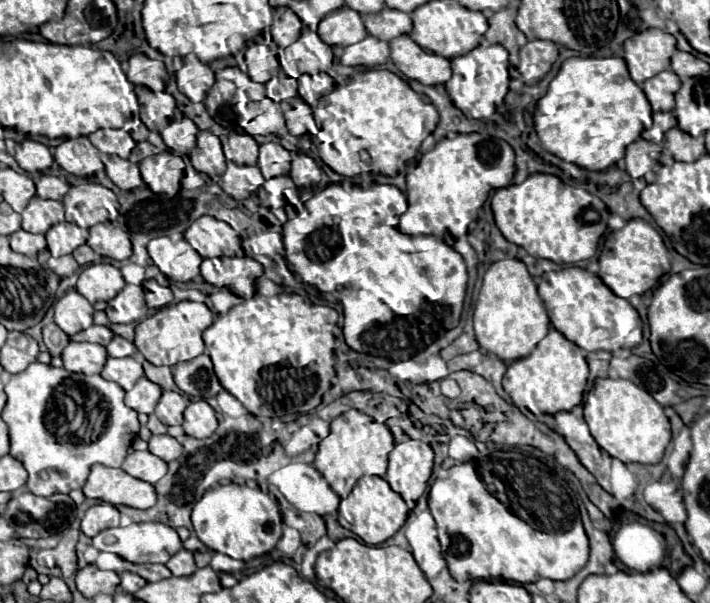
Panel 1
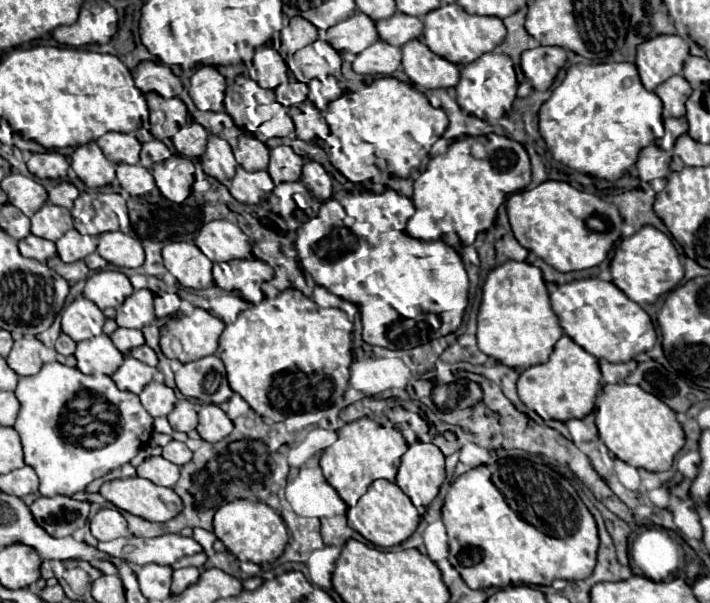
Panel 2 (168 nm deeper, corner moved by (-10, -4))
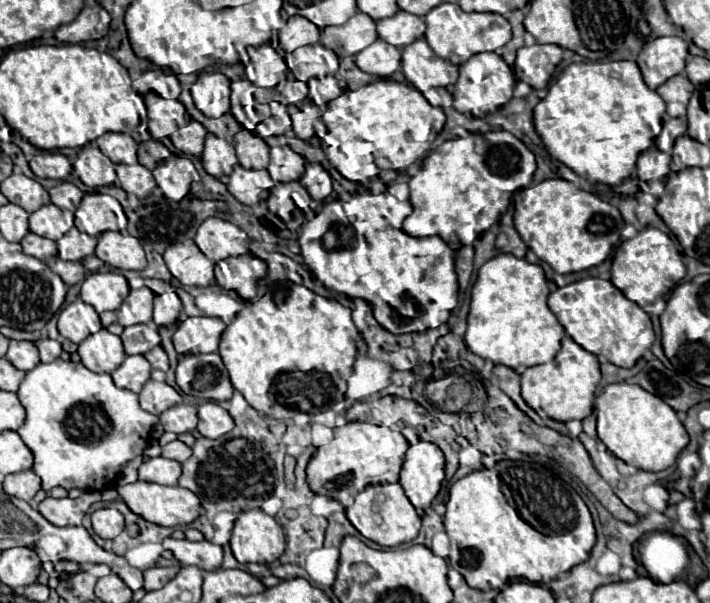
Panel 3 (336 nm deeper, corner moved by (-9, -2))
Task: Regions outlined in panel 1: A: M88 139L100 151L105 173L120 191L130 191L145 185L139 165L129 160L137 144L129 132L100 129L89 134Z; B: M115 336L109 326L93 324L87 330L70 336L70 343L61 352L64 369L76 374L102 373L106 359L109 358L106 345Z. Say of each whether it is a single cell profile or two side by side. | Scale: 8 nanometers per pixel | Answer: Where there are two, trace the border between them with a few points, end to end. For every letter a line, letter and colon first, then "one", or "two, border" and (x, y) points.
A: two, border (101, 155), (115, 154), (128, 159)
B: two, border (70, 341), (84, 340), (100, 343), (104, 346)

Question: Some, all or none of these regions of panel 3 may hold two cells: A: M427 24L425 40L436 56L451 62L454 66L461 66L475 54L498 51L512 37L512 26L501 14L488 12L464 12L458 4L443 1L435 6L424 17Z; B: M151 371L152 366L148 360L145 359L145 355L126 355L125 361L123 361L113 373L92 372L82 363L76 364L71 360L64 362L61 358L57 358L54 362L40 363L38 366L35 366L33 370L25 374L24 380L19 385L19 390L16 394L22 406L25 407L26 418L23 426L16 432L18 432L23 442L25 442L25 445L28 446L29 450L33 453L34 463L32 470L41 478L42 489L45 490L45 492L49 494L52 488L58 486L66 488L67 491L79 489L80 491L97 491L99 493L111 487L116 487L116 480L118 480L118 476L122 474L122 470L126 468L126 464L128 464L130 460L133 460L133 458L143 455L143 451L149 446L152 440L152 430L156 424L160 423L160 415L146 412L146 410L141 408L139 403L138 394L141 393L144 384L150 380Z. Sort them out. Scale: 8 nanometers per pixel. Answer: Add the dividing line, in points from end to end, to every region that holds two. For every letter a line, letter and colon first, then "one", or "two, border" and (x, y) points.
A: one
B: two, border (110, 373), (112, 381), (117, 386), (130, 389), (137, 395)

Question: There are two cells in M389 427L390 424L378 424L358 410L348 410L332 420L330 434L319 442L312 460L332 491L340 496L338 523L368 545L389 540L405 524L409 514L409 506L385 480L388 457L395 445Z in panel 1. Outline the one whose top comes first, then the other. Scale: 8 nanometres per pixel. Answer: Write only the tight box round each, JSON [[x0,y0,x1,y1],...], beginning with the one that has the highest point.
[[312,410,395,502],[338,475,408,545]]

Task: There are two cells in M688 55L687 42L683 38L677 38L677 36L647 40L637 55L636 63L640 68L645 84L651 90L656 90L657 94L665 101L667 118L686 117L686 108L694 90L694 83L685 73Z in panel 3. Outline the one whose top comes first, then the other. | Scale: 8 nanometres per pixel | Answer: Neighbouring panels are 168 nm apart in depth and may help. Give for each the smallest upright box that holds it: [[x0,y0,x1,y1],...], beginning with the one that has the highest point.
[[636,36,688,90],[656,73,694,117]]

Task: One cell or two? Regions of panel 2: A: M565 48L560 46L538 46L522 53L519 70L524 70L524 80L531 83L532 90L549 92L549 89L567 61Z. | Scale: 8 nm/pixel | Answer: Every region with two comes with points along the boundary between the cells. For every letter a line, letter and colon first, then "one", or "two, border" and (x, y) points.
A: one

